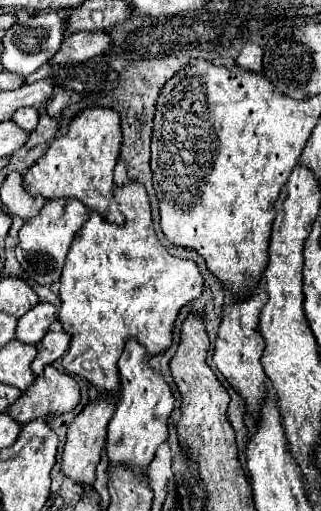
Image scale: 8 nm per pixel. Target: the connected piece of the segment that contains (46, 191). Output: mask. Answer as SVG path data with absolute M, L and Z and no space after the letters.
M88 108L70 122L68 134L56 138L50 144L48 152L28 170L28 174L24 176L24 188L30 196L42 196L46 200L76 198L86 208L120 226L124 222L124 216L112 196L112 172L120 156L120 146L122 134L118 112L110 108Z

